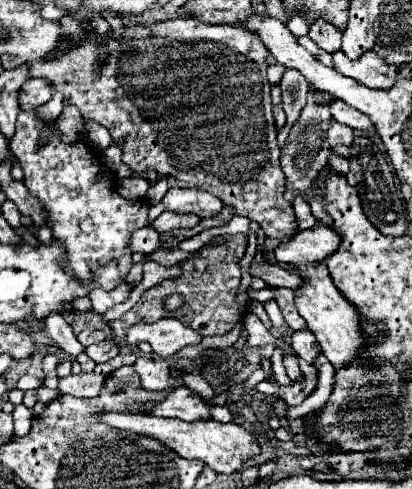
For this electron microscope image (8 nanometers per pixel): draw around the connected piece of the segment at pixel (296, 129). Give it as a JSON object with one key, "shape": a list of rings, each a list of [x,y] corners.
{"shape":[[[307,96],[307,104],[301,110],[299,120],[293,124],[285,146],[281,148],[281,168],[285,172],[287,184],[285,184],[285,198],[289,202],[295,200],[295,196],[299,196],[301,192],[309,190],[319,174],[319,170],[327,164],[329,160],[329,152],[331,146],[327,142],[327,128],[331,122],[331,112],[327,108],[327,100],[311,100],[311,96]]]}

